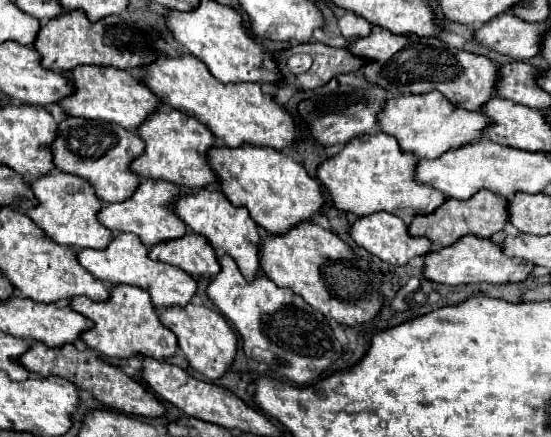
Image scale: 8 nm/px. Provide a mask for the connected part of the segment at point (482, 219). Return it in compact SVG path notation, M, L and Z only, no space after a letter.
M482 189L476 195L472 195L468 201L460 199L448 199L434 215L418 215L410 223L410 235L414 237L428 237L432 243L440 243L438 247L450 247L464 235L476 235L476 237L492 237L504 229L508 223L508 201Z

